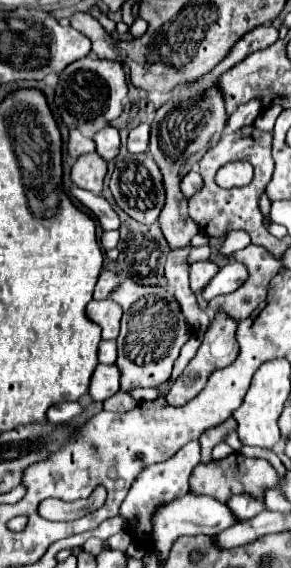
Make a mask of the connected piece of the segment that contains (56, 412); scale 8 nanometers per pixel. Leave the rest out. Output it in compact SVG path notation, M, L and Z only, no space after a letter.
M58 403L46 411L46 417L50 423L68 423L70 419L74 419L80 413L82 413L80 403Z

